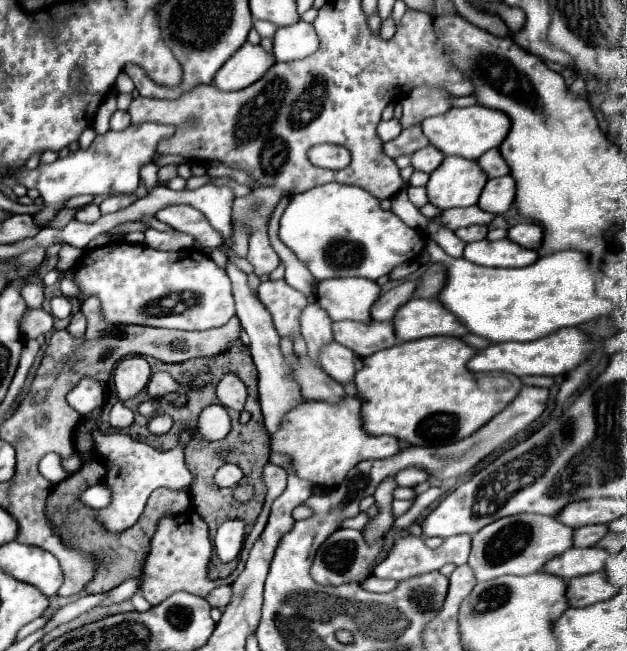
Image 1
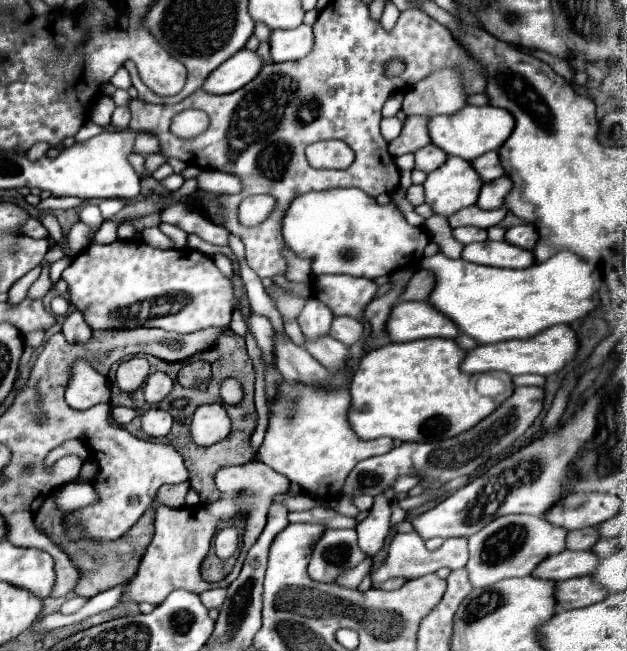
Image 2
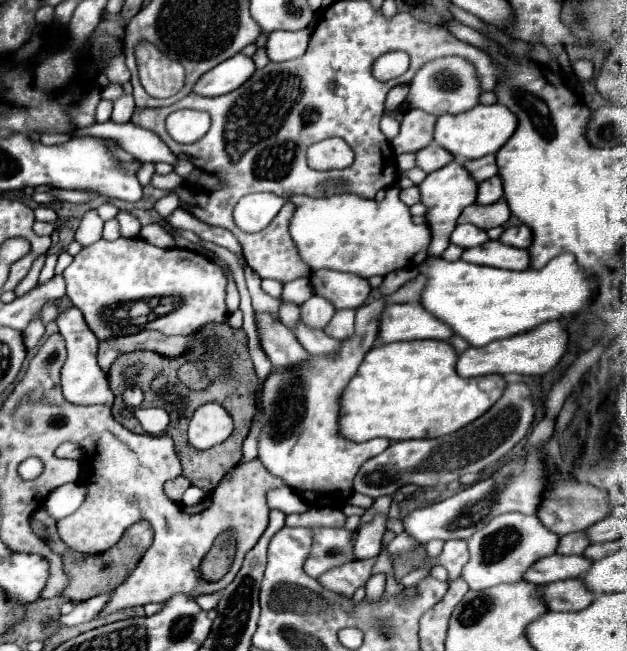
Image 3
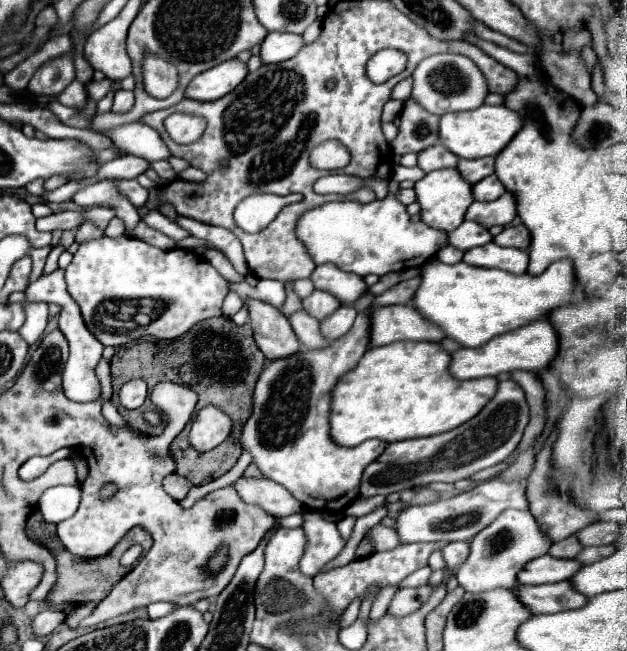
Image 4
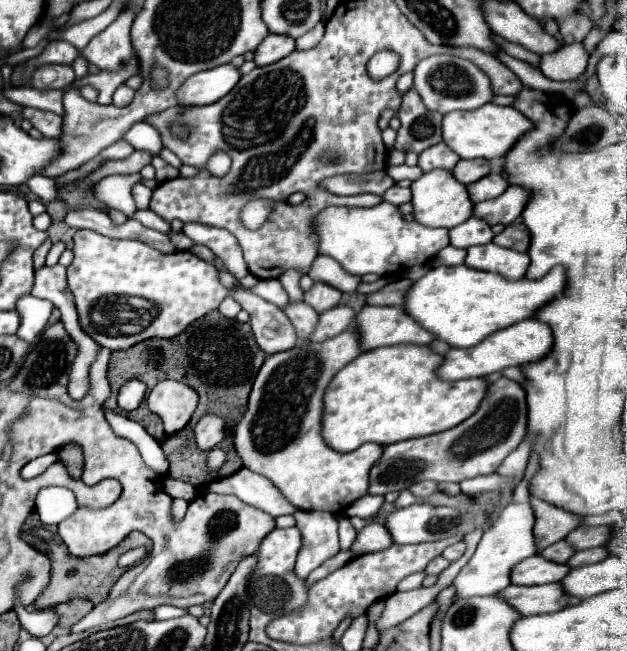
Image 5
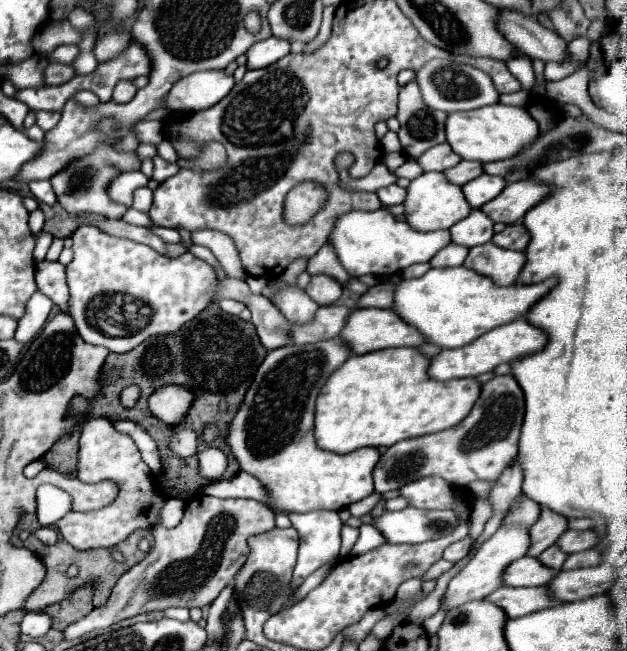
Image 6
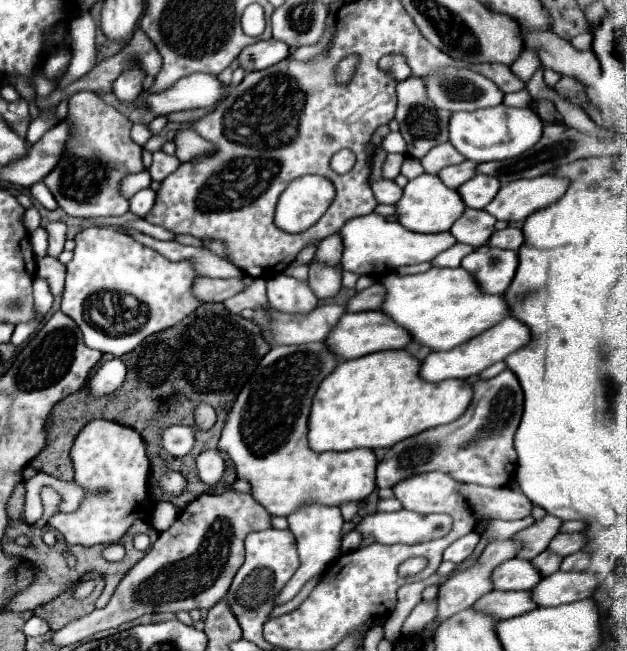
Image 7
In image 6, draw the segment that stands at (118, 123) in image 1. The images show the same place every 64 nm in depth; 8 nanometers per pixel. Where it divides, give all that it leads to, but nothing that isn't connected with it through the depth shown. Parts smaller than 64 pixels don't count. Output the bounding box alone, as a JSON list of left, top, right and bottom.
[112,80,138,104]

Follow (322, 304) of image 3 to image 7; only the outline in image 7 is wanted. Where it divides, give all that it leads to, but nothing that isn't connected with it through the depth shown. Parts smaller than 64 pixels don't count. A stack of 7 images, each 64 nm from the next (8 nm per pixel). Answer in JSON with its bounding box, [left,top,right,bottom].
[308,260,342,298]

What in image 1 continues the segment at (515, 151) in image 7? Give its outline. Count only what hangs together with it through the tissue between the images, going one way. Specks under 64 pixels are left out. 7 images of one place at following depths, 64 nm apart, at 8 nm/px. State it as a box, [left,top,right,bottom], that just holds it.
[422,106,510,160]

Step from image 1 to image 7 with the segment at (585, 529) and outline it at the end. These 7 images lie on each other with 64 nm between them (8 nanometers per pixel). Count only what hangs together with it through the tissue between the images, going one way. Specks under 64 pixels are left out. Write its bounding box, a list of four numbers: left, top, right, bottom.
[532,552,562,576]

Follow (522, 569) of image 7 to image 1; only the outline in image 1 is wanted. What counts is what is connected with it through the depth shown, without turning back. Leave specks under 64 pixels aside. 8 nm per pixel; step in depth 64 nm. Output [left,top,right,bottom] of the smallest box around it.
[542,546,610,580]

